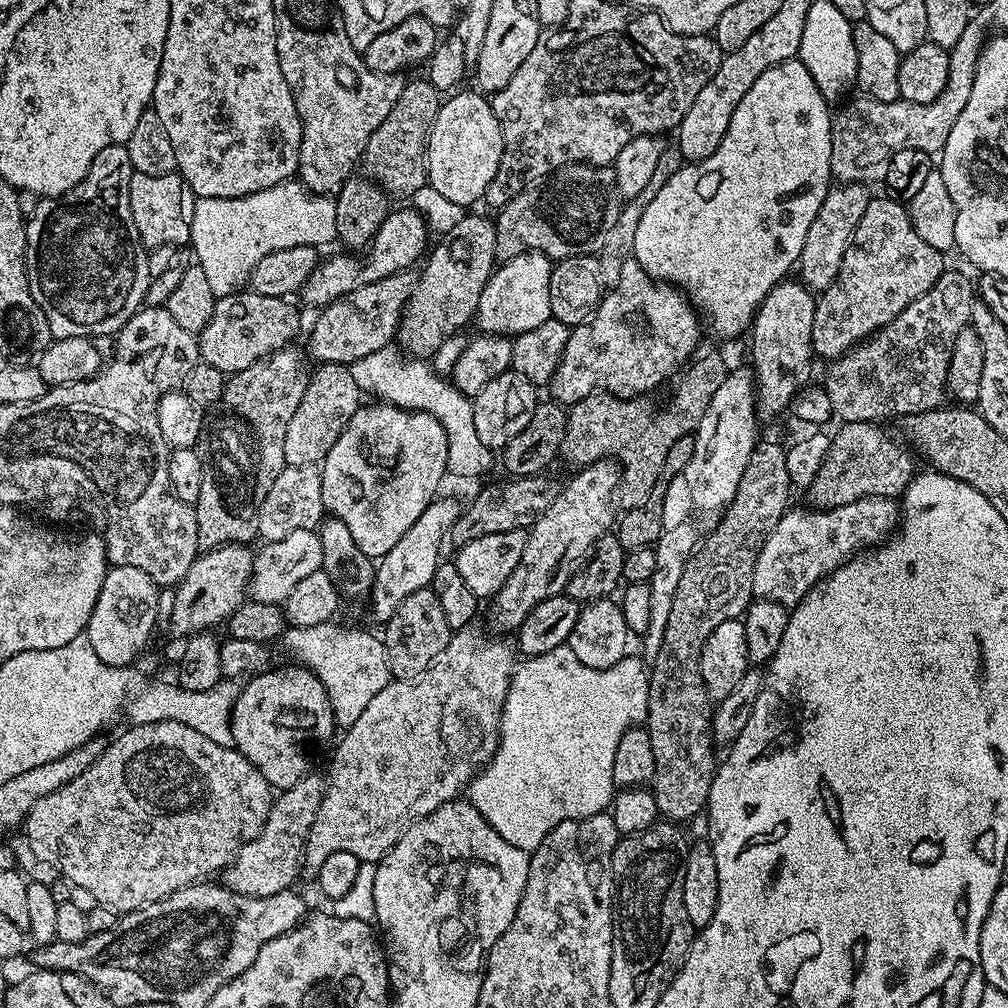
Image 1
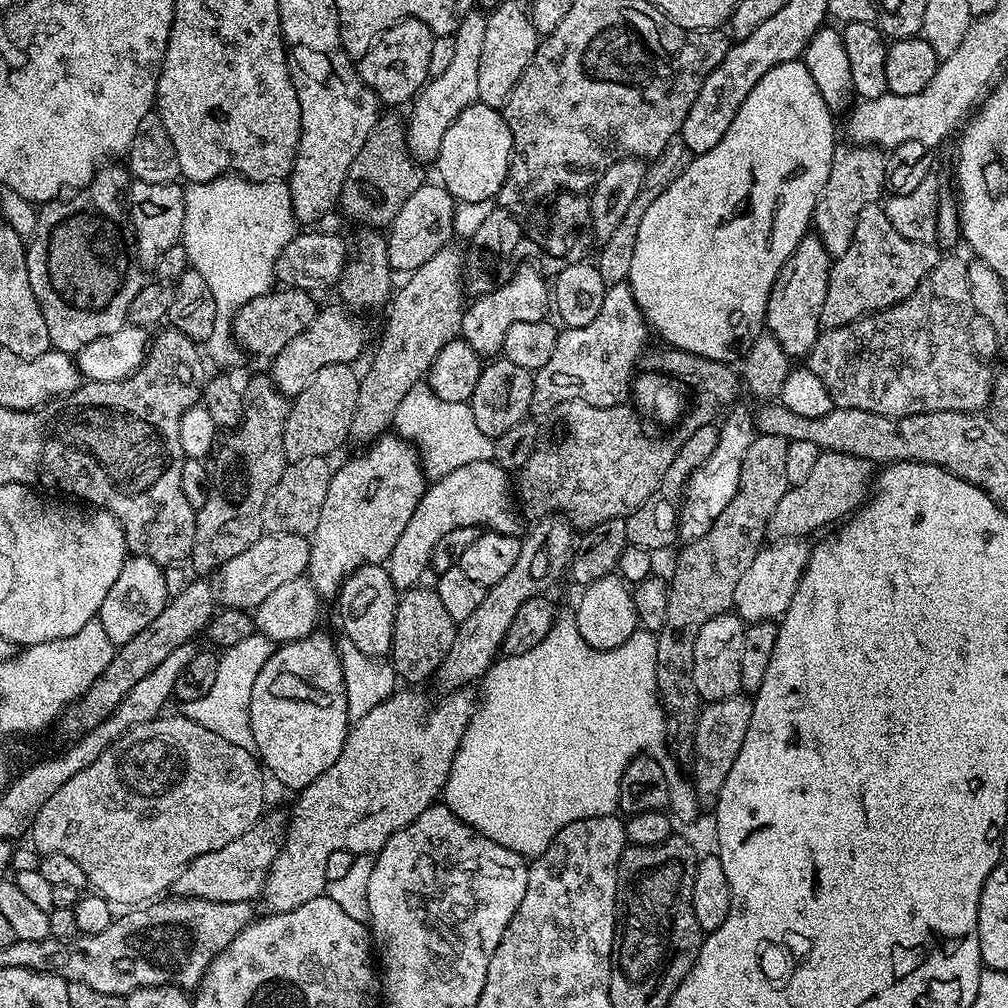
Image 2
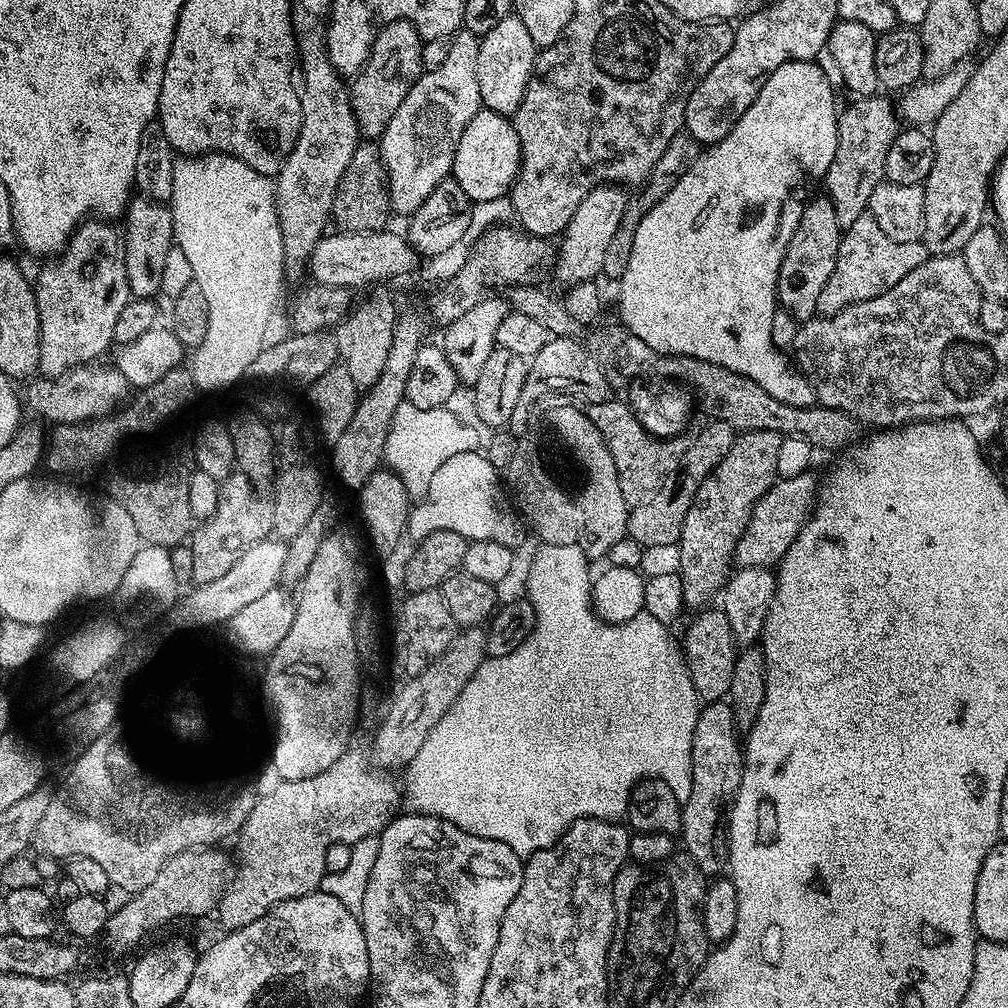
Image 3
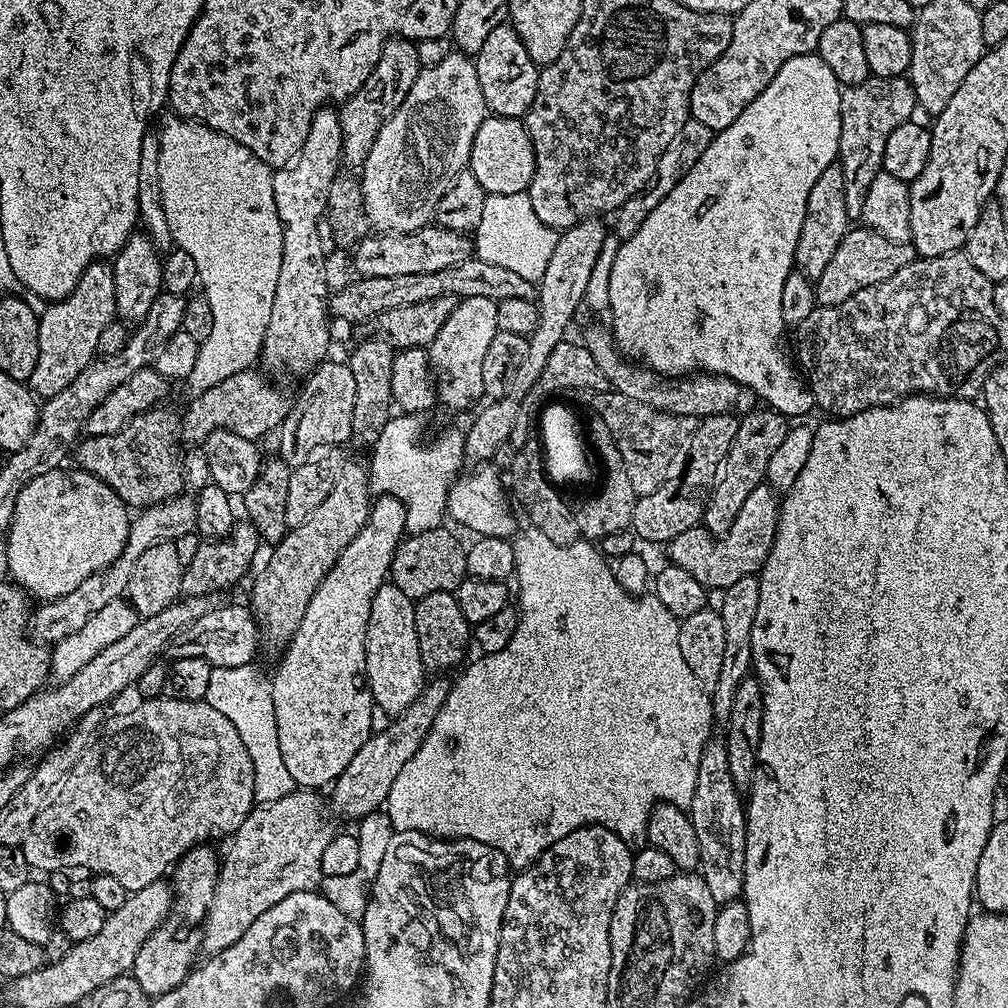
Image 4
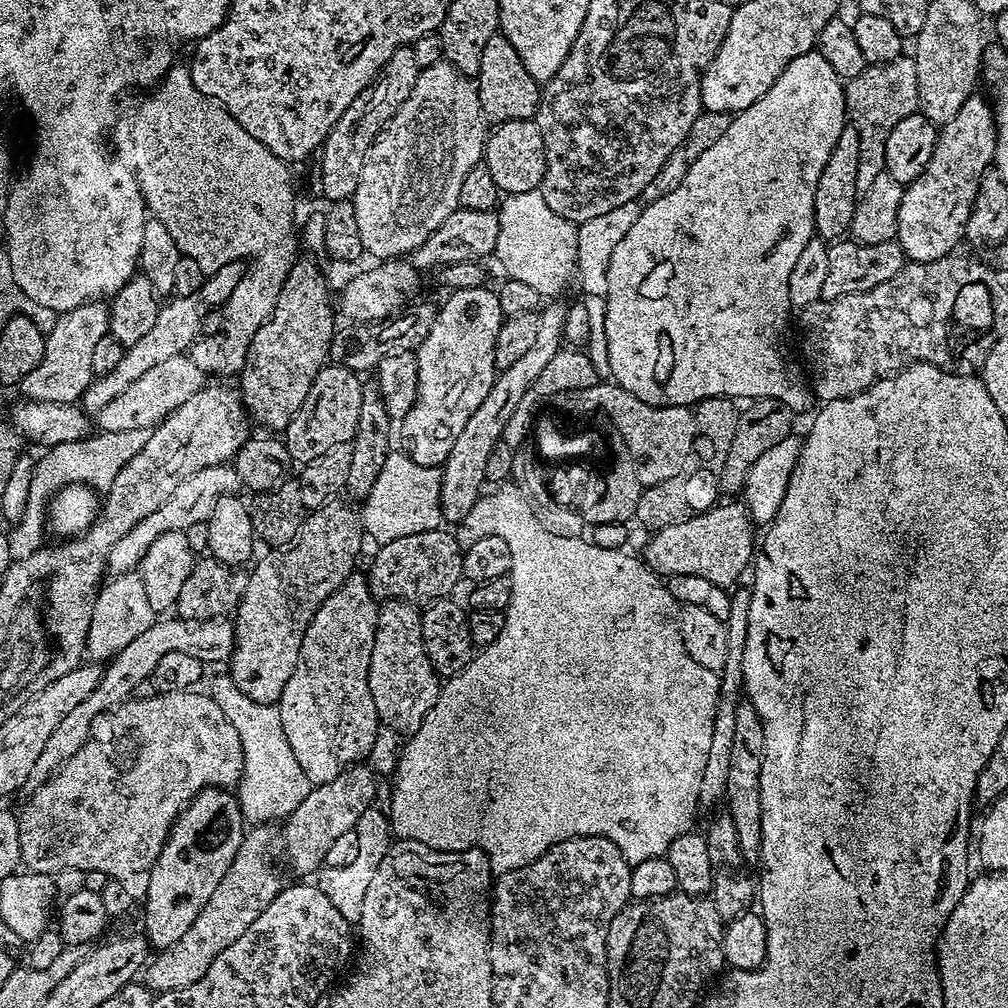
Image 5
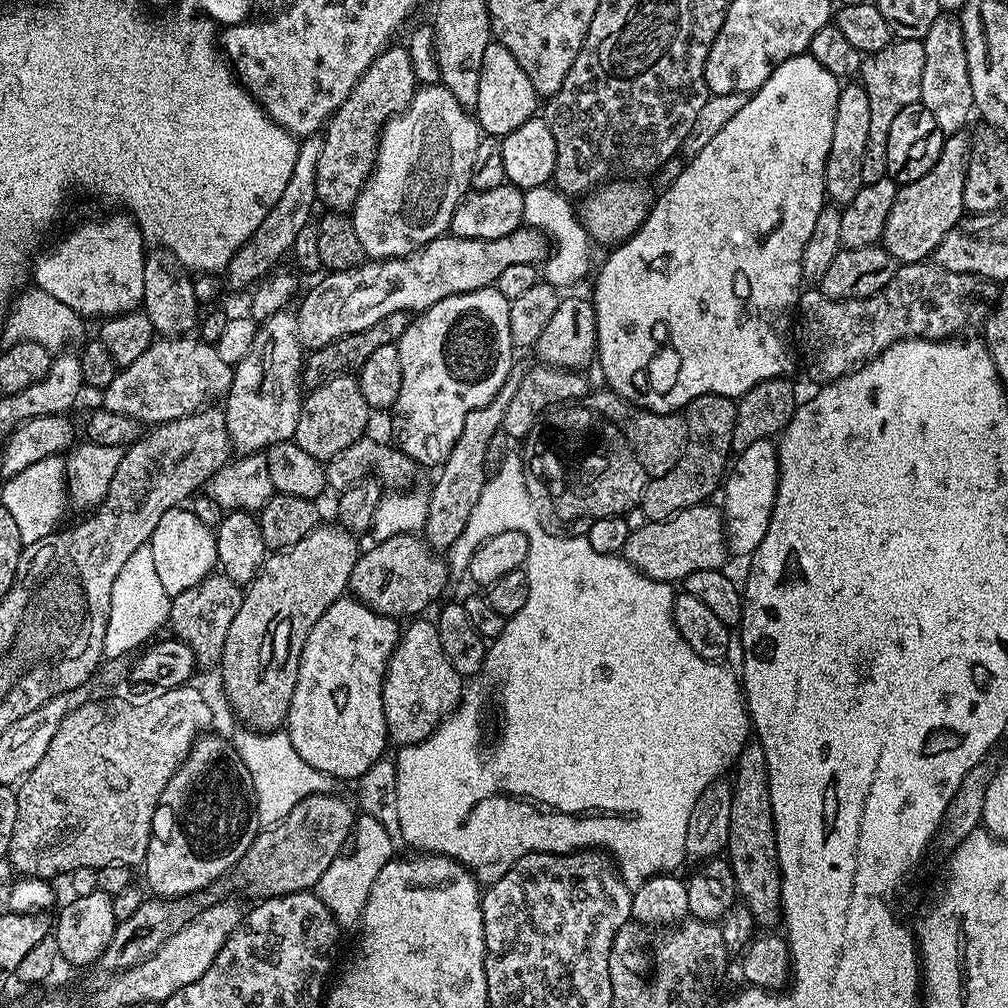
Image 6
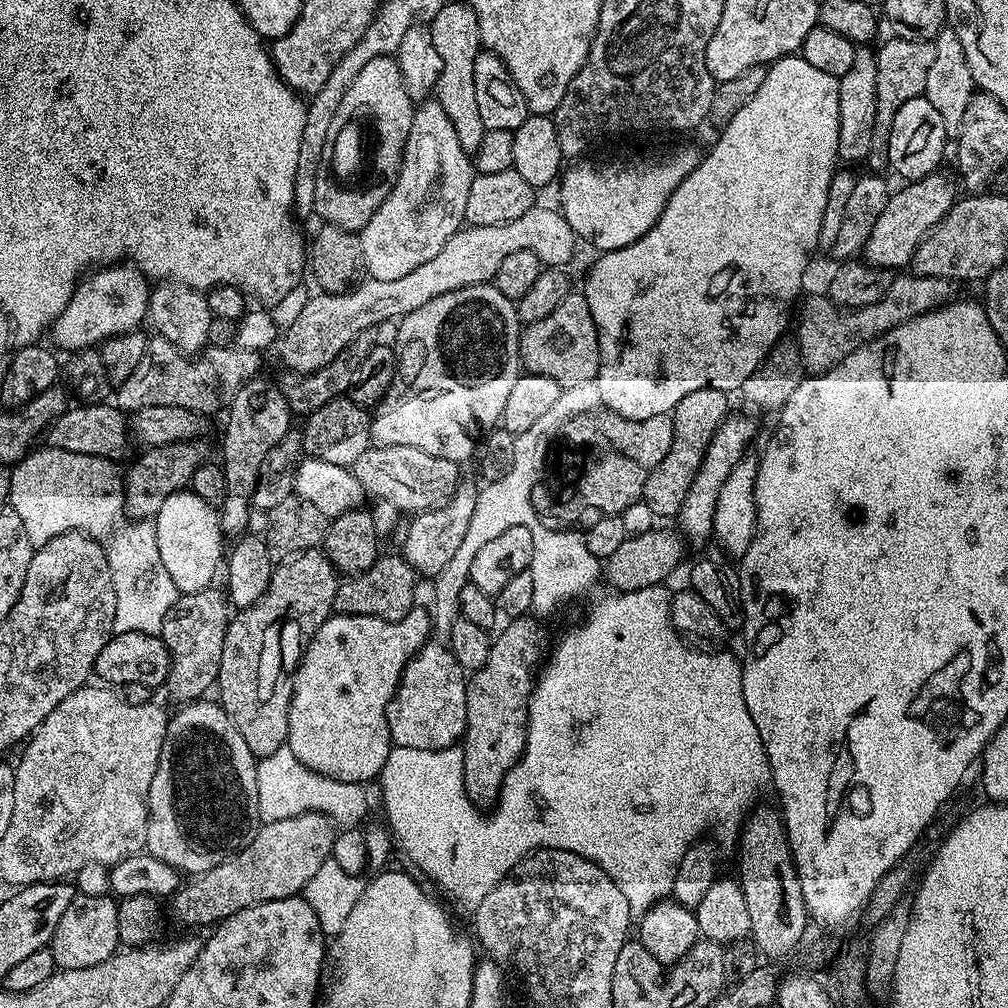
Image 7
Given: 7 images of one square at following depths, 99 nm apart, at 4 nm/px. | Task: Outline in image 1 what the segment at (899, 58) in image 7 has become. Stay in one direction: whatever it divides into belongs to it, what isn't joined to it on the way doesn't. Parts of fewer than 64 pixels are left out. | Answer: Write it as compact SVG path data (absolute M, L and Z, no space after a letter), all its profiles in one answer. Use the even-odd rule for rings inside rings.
M843 182L829 187L822 206L818 206L818 214L814 214L814 222L810 222L810 231L806 234L806 242L802 245L802 254L798 261L798 274L804 285L812 289L813 293L825 292L834 282L834 278L838 278L838 270L854 238L854 230L858 222L862 222L862 214L866 214L870 192L864 188L867 187L863 183Z

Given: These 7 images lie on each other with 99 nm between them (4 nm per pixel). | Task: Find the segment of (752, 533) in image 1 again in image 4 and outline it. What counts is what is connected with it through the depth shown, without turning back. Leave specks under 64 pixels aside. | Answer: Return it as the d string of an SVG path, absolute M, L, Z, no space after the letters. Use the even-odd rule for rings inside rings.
M767 406L743 413L739 421L738 434L734 434L734 442L720 465L720 471L716 473L703 505L703 527L713 534L728 533L734 518L738 518L738 510L742 510L746 498L754 494L754 486L765 483L770 457L774 455L774 450L778 450L778 446L782 446L790 427L789 417Z

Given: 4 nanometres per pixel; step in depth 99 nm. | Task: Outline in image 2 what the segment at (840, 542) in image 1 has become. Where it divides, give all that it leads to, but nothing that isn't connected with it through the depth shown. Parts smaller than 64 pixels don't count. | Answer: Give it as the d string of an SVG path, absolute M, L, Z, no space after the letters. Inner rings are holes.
M804 538L778 540L760 549L734 590L732 608L741 620L748 624L759 620L779 621L790 606L790 598L794 598L796 587L804 573L810 551L808 543Z

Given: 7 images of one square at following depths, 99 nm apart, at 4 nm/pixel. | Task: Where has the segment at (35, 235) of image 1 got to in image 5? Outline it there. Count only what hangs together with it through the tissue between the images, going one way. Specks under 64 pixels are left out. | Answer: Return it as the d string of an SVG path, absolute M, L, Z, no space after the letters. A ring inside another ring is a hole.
M83 304L69 312L59 313L55 324L44 337L44 357L18 385L20 396L46 403L76 404L94 379L90 365L98 338L108 335L108 304Z

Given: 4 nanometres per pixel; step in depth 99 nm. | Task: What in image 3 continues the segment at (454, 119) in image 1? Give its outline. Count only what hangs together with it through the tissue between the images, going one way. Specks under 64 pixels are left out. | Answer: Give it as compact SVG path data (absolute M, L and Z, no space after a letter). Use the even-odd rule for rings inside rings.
M481 107L470 122L466 122L466 130L462 130L462 138L458 138L458 146L452 163L451 179L466 190L469 200L473 202L490 202L491 199L507 197L512 190L512 183L520 169L520 143L509 117L498 114L494 110Z

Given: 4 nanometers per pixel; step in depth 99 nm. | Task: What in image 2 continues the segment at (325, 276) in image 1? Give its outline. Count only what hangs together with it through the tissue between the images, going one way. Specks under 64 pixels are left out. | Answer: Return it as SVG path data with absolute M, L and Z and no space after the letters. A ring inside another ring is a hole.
M425 182L421 184L406 202L402 202L402 210L392 219L386 232L388 242L388 261L397 273L410 274L422 262L430 262L438 250L442 250L453 239L453 218L455 216L457 201L444 189L439 182Z

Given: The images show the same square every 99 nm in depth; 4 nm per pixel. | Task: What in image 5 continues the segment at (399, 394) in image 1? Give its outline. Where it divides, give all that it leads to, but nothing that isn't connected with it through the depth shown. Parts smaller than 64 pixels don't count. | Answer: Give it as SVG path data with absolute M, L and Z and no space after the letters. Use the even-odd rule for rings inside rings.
M403 450L389 451L382 470L378 470L374 490L362 500L365 537L382 545L394 542L394 538L406 538L409 534L422 534L441 527L440 474L440 468L418 466L418 462L411 460Z

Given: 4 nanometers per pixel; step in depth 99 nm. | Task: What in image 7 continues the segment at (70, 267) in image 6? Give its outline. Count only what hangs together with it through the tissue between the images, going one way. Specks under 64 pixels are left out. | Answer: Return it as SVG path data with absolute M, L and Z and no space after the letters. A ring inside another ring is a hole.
M117 262L107 266L97 267L89 271L77 283L76 289L72 292L72 301L68 303L68 309L64 311L58 319L53 320L50 325L51 343L57 349L65 348L65 353L81 352L84 348L96 348L105 340L121 336L127 332L137 331L141 327L140 323L149 319L148 314L148 293L150 291L150 281L144 273L138 271L135 263Z

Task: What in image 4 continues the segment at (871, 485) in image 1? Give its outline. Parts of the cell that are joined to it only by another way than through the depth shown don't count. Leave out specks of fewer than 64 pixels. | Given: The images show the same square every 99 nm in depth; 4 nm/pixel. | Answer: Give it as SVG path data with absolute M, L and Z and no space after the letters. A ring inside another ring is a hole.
M765 482L754 486L754 494L746 498L728 533L717 538L703 526L685 530L667 544L667 559L682 570L694 574L694 578L698 578L698 582L702 582L709 590L723 590L734 586L734 582L739 582L742 578L757 575L774 546L780 518L780 501L781 497L771 484Z

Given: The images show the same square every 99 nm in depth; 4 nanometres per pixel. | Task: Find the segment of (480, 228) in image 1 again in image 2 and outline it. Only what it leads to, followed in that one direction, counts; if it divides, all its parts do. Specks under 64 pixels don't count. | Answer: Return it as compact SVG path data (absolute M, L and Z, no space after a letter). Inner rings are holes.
M446 246L430 258L430 262L422 262L407 277L404 285L395 289L394 295L387 305L388 317L384 320L384 333L380 336L380 345L368 364L368 369L360 376L358 386L358 406L354 406L354 422L350 422L351 439L371 442L379 440L395 425L398 406L402 398L410 394L412 388L417 387L427 377L428 367L438 356L438 350L446 346L446 342L460 336L460 323L464 317L466 307L466 292L462 281L466 276L466 256L463 251Z

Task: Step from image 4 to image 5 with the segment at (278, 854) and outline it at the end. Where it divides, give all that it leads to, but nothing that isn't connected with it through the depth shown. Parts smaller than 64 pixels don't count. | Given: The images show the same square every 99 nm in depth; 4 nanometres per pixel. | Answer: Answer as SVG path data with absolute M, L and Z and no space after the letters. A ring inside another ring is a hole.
M252 826L245 831L242 846L238 846L238 854L234 862L230 862L230 870L222 874L222 882L218 882L214 894L210 894L210 902L202 906L190 930L186 930L186 934L182 934L174 946L161 949L147 965L146 983L153 993L173 992L194 986L194 982L198 982L198 978L210 970L210 962L214 962L214 958L218 958L226 946L238 942L238 938L250 930L254 918L258 918L258 914L262 914L262 910L274 902L280 893L282 881L272 861L272 836L267 830L264 826Z

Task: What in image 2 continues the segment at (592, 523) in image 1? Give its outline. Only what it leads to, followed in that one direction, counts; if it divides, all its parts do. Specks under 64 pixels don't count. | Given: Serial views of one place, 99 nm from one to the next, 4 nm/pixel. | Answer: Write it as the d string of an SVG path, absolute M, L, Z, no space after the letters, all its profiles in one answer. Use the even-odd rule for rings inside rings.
M560 514L545 515L536 522L532 533L521 539L518 559L514 561L513 568L504 575L502 582L494 582L494 586L486 589L478 610L474 610L470 618L457 623L454 646L450 646L450 654L446 654L434 677L435 683L440 683L444 690L460 690L471 680L479 681L501 655L506 629L510 622L514 622L514 614L518 614L522 602L547 593L547 588L563 572L565 575L574 551L573 527Z

